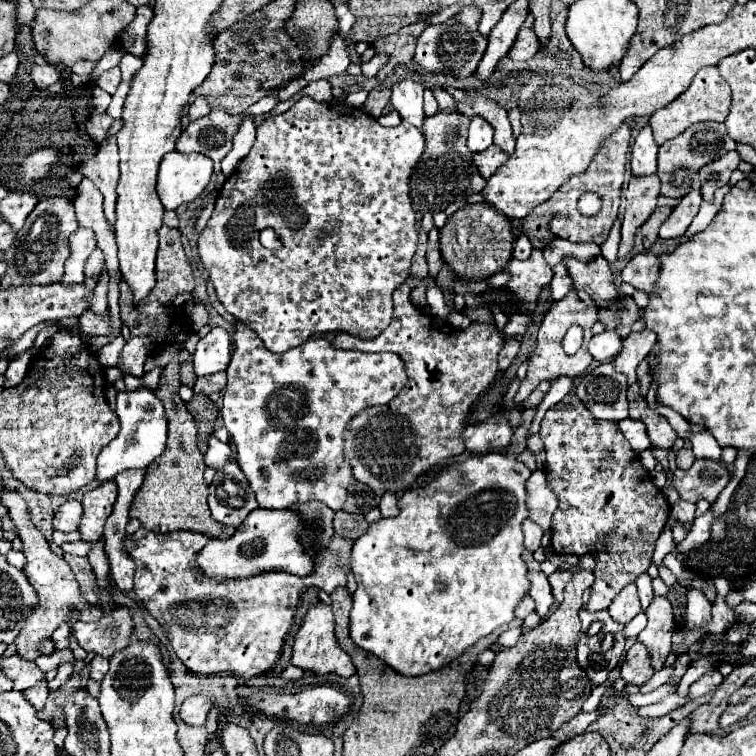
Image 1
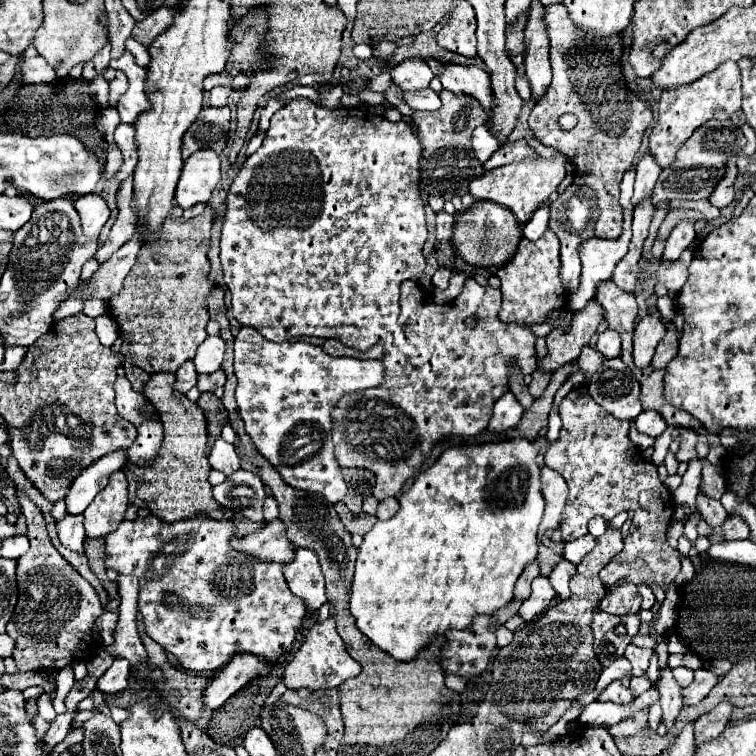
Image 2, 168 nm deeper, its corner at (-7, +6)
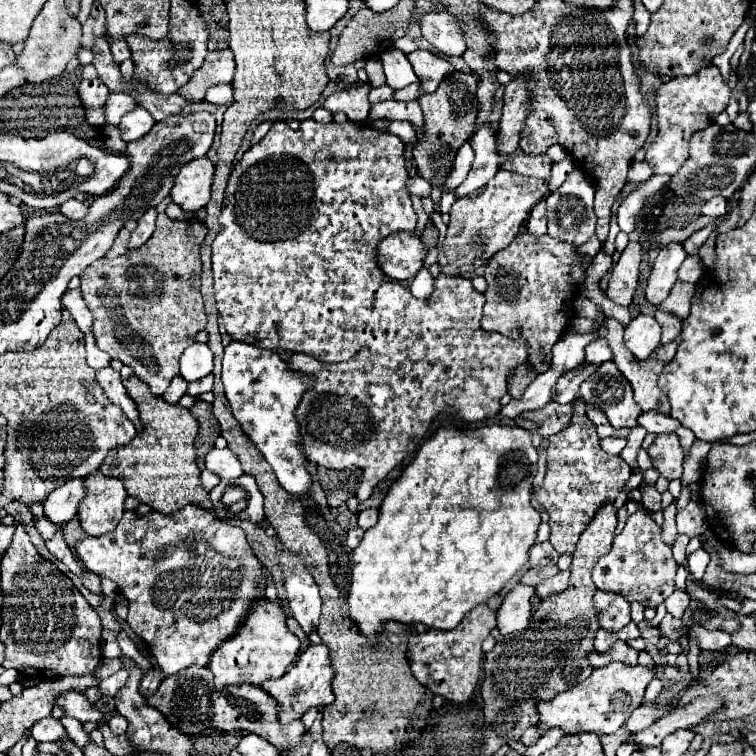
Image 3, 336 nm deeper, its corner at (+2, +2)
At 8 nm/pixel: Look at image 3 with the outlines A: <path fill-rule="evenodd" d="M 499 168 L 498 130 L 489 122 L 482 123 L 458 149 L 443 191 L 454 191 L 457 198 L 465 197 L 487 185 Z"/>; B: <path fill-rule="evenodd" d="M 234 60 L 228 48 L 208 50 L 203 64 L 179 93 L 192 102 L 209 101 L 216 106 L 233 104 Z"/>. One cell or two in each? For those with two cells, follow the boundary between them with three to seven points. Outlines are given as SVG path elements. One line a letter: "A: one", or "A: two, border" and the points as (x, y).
A: two, border (468, 140), (473, 152), (472, 164), (467, 175), (454, 190)
B: two, border (231, 84), (213, 84), (205, 92), (204, 99)

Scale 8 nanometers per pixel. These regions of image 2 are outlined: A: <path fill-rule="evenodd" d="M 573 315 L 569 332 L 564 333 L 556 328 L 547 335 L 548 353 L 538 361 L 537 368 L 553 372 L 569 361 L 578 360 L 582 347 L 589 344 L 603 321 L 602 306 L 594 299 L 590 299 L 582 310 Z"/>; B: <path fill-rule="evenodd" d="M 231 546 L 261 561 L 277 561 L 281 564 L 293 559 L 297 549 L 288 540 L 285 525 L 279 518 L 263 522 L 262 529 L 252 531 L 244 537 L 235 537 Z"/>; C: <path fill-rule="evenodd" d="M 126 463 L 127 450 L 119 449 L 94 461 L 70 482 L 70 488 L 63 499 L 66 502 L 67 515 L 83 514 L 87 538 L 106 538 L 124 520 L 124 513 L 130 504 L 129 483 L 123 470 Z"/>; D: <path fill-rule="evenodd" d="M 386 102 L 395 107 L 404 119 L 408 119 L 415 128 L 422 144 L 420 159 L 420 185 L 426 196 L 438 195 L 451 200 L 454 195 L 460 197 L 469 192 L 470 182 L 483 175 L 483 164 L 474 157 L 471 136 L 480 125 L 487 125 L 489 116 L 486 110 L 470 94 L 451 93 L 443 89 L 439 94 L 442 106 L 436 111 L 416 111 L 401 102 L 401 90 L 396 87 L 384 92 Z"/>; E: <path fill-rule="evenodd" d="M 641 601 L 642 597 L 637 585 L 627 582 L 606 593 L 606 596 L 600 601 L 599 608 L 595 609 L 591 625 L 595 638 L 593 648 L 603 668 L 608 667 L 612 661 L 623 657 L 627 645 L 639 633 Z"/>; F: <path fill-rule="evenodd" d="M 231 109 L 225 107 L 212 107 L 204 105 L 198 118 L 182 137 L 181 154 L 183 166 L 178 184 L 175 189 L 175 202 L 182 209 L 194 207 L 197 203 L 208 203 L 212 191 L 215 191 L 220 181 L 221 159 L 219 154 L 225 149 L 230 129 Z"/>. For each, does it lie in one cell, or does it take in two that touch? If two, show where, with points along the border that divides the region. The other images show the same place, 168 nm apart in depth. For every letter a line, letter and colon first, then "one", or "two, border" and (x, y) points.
A: one
B: one
C: two, border (122, 470), (116, 470), (108, 478), (106, 484), (93, 497), (83, 513)
D: one
E: two, border (598, 609), (614, 615), (638, 614)
F: two, border (218, 154), (209, 148), (199, 149), (194, 151), (183, 162)

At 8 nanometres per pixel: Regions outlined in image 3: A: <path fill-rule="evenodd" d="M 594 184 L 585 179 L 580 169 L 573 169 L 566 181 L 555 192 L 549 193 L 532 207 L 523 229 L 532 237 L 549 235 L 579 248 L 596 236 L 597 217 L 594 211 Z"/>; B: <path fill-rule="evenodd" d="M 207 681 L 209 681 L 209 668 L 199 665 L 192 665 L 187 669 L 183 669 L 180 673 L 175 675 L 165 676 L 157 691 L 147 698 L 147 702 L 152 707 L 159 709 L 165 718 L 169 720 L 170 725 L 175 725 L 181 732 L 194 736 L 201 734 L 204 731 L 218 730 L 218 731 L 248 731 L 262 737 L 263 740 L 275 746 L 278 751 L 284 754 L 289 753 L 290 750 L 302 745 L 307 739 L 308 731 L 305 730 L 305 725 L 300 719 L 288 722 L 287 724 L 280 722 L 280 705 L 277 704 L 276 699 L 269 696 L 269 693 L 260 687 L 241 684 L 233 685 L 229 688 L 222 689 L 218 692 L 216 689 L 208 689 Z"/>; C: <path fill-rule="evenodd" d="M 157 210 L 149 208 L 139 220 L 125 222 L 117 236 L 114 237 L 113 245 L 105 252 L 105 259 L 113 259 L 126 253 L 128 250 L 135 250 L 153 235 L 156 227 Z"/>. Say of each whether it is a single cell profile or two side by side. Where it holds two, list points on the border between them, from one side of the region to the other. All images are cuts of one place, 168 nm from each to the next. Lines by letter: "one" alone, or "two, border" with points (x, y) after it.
A: two, border (544, 199), (546, 217), (546, 234)
B: one
C: two, border (136, 220), (135, 227), (129, 233), (127, 239), (128, 249)

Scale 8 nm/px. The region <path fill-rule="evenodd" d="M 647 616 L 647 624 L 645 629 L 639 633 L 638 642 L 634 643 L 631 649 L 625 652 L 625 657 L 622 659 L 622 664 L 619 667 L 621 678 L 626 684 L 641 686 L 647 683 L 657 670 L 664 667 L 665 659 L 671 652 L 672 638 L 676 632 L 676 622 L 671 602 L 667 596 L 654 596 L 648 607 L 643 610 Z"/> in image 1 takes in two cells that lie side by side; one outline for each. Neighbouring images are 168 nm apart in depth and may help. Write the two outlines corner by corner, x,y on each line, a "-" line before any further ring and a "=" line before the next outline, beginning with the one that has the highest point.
654,596
643,612
647,616
647,624
637,639
647,647
651,666
657,671
664,667
665,659
672,653
672,638
678,619
674,618
675,610
667,596
=
634,643
630,648
621,661
620,676
626,684
641,686
653,677
656,669
651,666
650,653
643,643

